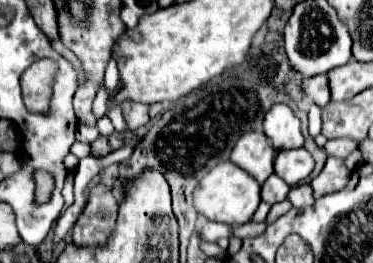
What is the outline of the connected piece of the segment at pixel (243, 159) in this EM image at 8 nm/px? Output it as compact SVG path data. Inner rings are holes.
M246 132L232 148L232 162L250 172L260 184L274 172L276 150L264 132Z

